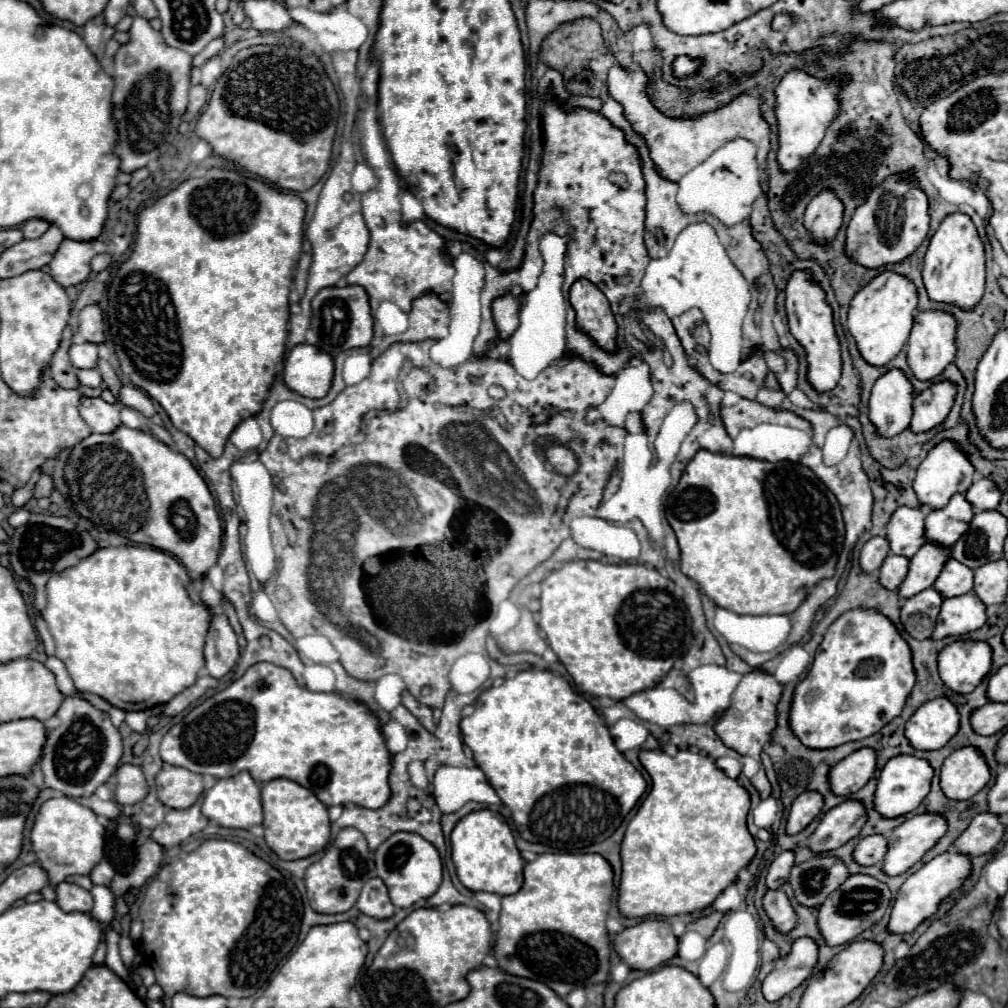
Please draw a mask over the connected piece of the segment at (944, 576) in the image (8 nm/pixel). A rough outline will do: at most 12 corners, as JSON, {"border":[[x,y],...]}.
{"border":[[950,558],[934,588],[944,598],[968,594],[974,570]]}

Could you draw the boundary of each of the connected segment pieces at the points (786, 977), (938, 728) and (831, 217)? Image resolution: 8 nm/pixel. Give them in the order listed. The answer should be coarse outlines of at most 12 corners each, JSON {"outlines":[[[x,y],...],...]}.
{"outlines":[[[812,938],[792,944],[786,964],[768,974],[764,998],[780,1000],[798,988],[818,962]],[[940,696],[908,720],[916,750],[942,748],[960,728],[956,706]],[[834,190],[818,192],[804,226],[818,242],[842,226],[844,202]]]}

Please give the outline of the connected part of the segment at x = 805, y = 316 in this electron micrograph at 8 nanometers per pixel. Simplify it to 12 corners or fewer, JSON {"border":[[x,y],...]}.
{"border":[[808,270],[786,286],[792,336],[810,384],[832,390],[842,372],[834,312]]}

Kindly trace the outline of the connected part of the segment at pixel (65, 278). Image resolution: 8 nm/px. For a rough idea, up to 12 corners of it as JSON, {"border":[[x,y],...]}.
{"border":[[64,240],[50,274],[64,288],[84,282],[100,240]]}

